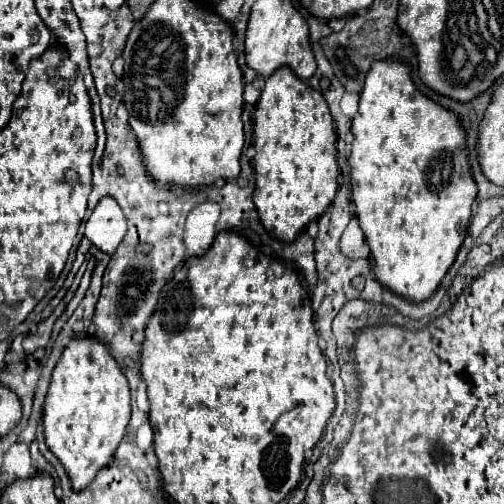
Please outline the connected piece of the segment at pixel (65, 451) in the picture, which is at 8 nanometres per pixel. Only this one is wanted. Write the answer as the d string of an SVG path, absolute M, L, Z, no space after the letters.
M75 338L53 368L45 408L43 434L47 448L63 464L73 490L83 490L105 468L131 420L131 392L125 374L97 338Z

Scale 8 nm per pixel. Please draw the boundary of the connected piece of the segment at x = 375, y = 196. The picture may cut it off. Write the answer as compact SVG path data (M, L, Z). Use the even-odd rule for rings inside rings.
M383 60L373 62L365 78L359 110L351 120L351 134L353 142L347 158L351 168L351 202L355 204L355 216L369 244L371 258L375 260L375 278L381 286L393 290L393 294L401 298L425 302L455 262L477 196L461 122L453 112L443 110L415 88L407 64Z

